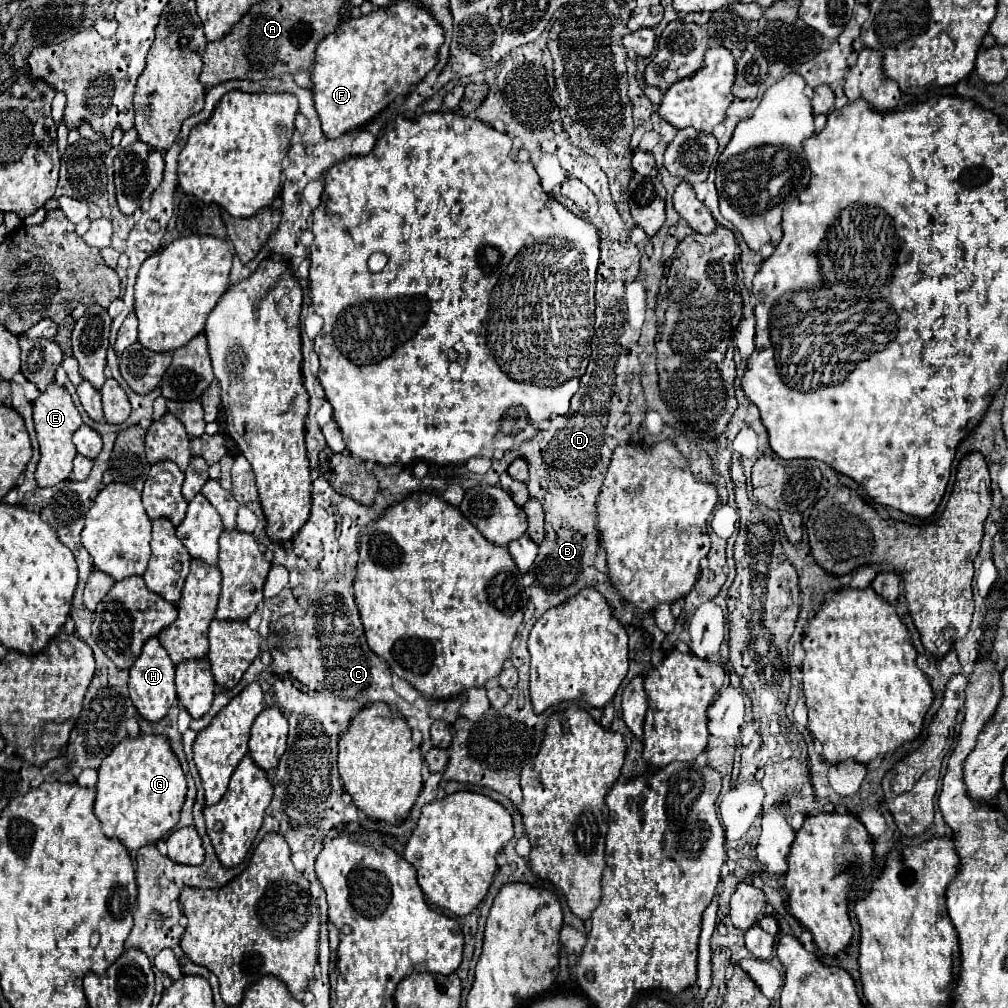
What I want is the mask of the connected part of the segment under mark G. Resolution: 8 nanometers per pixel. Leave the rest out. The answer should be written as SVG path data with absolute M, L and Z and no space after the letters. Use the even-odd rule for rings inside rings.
M139 734L135 738L121 740L109 756L103 758L99 766L99 782L95 786L95 816L99 818L105 836L121 840L127 850L139 850L145 844L155 844L163 834L179 822L179 812L187 794L187 780L181 770L181 764L171 750L171 742L161 734Z

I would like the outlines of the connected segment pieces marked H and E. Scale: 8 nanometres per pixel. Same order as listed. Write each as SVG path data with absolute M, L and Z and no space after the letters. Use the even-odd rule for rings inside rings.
M157 636L149 638L143 644L143 650L141 650L139 658L131 666L129 694L131 694L131 700L133 700L135 708L139 710L139 714L145 720L149 720L149 722L161 720L167 714L167 710L177 702L177 694L175 694L175 664L171 662L167 650L161 646Z
M51 382L47 386L47 390L41 392L39 398L35 400L33 420L35 420L37 440L39 440L39 448L41 448L41 458L39 458L37 472L35 472L37 484L39 486L55 486L61 480L71 478L73 458L77 456L77 450L75 450L75 444L71 442L71 436L81 426L83 420L81 420L81 414L71 400L71 394L55 382Z

